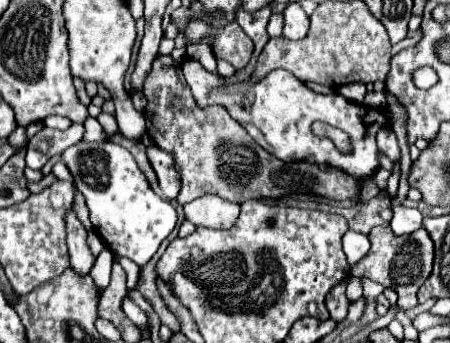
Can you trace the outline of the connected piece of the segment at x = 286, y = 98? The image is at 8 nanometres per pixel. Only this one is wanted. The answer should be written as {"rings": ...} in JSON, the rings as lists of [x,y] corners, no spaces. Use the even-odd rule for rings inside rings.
{"rings":[[[186,59],[182,65],[182,73],[184,79],[192,91],[192,97],[196,101],[198,107],[206,107],[206,105],[220,105],[224,107],[246,131],[248,135],[266,151],[270,151],[272,155],[276,155],[282,161],[302,161],[302,159],[316,159],[316,163],[326,163],[338,169],[344,169],[346,173],[354,175],[356,179],[362,179],[366,175],[370,175],[374,169],[378,169],[378,147],[376,147],[376,133],[366,129],[364,123],[364,111],[362,105],[348,101],[336,93],[330,95],[322,95],[322,93],[314,93],[310,87],[306,87],[306,83],[302,83],[300,79],[296,79],[290,71],[286,69],[278,69],[278,71],[270,71],[260,83],[256,83],[250,91],[234,97],[234,95],[222,95],[222,93],[214,93],[214,95],[206,95],[206,91],[216,89],[220,85],[226,85],[226,79],[218,73],[210,73],[206,71],[200,61],[196,59]],[[314,121],[324,121],[328,125],[340,127],[344,133],[348,133],[350,137],[350,149],[340,153],[336,149],[336,145],[326,139],[326,137],[316,137],[310,129],[310,125]]]}

